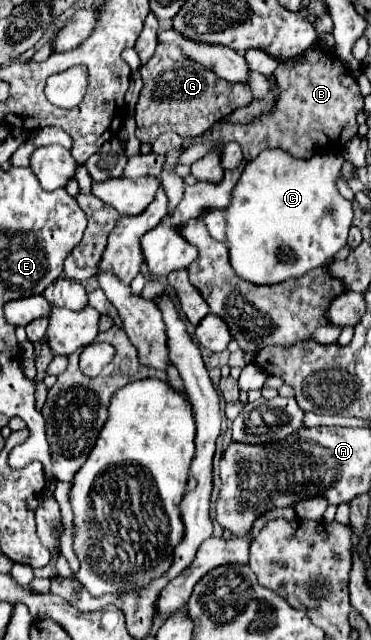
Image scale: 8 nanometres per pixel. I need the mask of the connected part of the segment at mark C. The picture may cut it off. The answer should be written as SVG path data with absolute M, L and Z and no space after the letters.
M265 149L261 151L253 161L249 161L241 173L241 179L237 181L235 189L233 189L233 201L227 207L227 247L229 247L229 257L231 257L231 265L235 269L235 273L245 279L251 281L255 285L277 285L283 283L287 279L297 279L301 275L305 275L307 271L321 267L325 261L329 261L339 249L343 249L347 245L347 231L351 227L351 219L353 219L353 209L351 209L351 201L347 201L339 189L337 189L337 179L341 177L341 163L343 163L343 155L332 151L318 151L315 157L311 159L297 159L293 155L289 155L287 151L273 151L273 149Z

